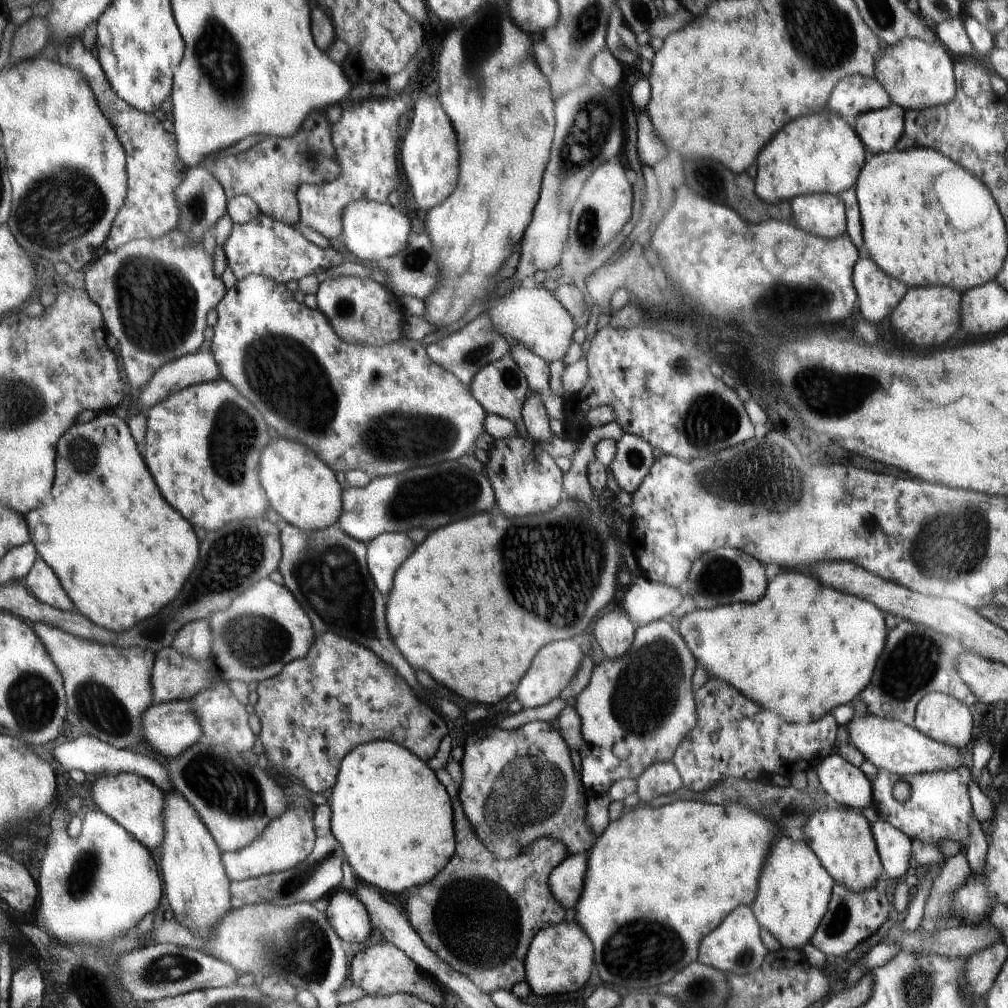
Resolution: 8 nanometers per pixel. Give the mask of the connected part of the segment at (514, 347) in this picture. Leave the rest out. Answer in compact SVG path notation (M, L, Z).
M510 341L510 355L516 360L524 376L527 377L527 384L530 391L540 393L541 390L547 390L550 386L550 364L526 348L521 342Z

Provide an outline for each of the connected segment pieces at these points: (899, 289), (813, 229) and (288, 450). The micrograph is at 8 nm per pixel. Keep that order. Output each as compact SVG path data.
M871 257L858 260L853 278L859 292L860 312L871 324L891 316L908 290L904 282L888 276Z
M814 193L789 200L794 224L816 237L835 239L847 232L844 200L839 195Z
M272 439L264 452L264 472L259 480L264 480L268 496L272 496L272 508L287 524L307 531L331 527L343 512L340 502L340 486L334 478L331 467L307 445L290 439Z

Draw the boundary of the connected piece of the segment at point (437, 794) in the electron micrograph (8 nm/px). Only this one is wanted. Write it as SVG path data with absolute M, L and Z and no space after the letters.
M392 741L356 746L342 762L329 802L331 831L364 882L398 894L435 878L455 851L453 808L438 772Z

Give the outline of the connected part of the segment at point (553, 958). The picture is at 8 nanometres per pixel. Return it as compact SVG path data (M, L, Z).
M564 920L560 924L546 927L532 939L525 958L524 982L536 996L576 992L590 978L590 970L595 963L592 958L595 956L592 956L592 943L589 936L580 928L576 920L571 923Z

